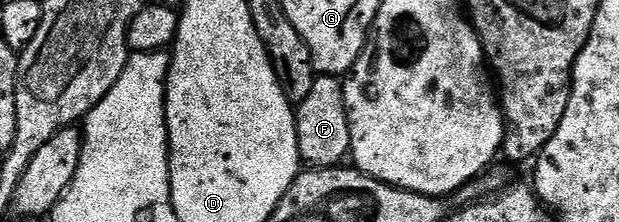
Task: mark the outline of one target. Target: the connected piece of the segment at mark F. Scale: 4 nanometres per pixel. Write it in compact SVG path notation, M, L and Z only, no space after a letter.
M338 76L315 77L304 101L297 103L294 112L298 157L310 168L338 168L350 154L350 125L344 100L344 82Z

